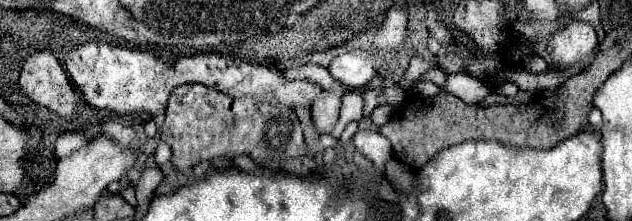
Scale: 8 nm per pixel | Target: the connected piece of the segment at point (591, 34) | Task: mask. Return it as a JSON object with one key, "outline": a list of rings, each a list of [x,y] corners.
{"outline":[[[569,21],[565,27],[557,29],[547,45],[551,61],[565,71],[579,71],[583,59],[587,59],[597,47],[597,33],[585,21]]]}

